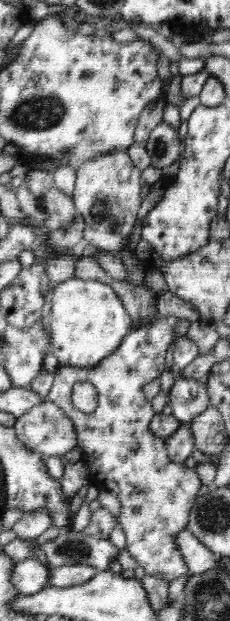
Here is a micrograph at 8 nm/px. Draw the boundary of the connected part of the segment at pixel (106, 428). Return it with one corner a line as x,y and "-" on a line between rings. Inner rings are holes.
158,313
154,321
148,324
133,326
130,333
124,337
118,349
104,357
98,365
92,368
77,368
61,365
55,373
53,385
46,399
60,406
66,417
76,428
77,445
82,448
82,459
88,469
89,478
100,487
116,494
122,505
118,521
126,534
125,547
130,555
144,568
146,574
162,574
164,580
172,581
186,573
188,566
176,545
176,533
188,529
188,521
197,494
202,487
196,469
189,469
182,464
172,464
167,454
165,438
156,436
150,430
150,421
154,417
154,409
150,400
145,398
143,387
153,379
160,377
164,371
164,357
170,344
176,343
175,327
180,321
176,316
161,317
-
78,382
88,382
97,391
97,406
90,413
76,412
71,399
72,386

